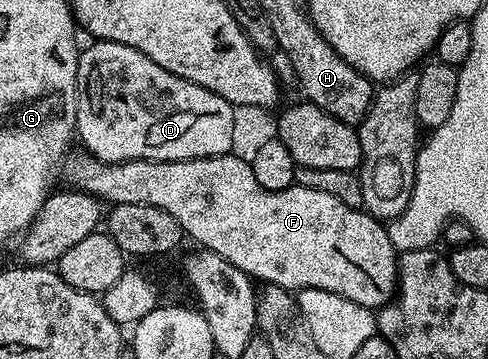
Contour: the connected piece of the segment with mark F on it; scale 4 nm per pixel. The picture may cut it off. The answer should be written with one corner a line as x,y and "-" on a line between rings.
88,152
80,153
74,153
63,166
63,174
69,177
70,187
94,194
107,204
151,204
171,212
171,216
179,220
182,231
188,237
190,234
198,247
231,260
235,268
258,283
281,286
290,292
335,292
372,311
392,302
396,295
399,252
391,244
388,229
364,209
351,208
343,204
343,200
327,196
327,192
315,192
315,188
296,184
286,190
265,190
263,184
255,180
252,165
246,159
244,162
236,158
233,152
178,162
152,162
146,158
130,162
100,162

